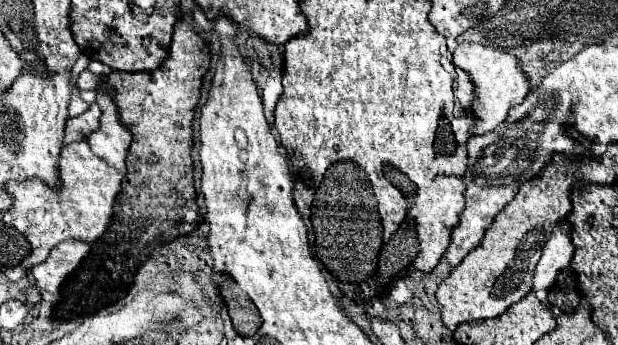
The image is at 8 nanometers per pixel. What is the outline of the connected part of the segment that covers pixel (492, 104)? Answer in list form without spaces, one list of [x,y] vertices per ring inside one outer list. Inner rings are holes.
[[[462,43],[454,51],[452,63],[464,69],[474,83],[474,101],[468,107],[470,115],[474,117],[474,127],[470,129],[470,135],[484,135],[500,125],[508,117],[510,107],[522,103],[524,97],[530,93],[528,77],[520,71],[518,61],[504,51],[492,49],[482,43]]]

